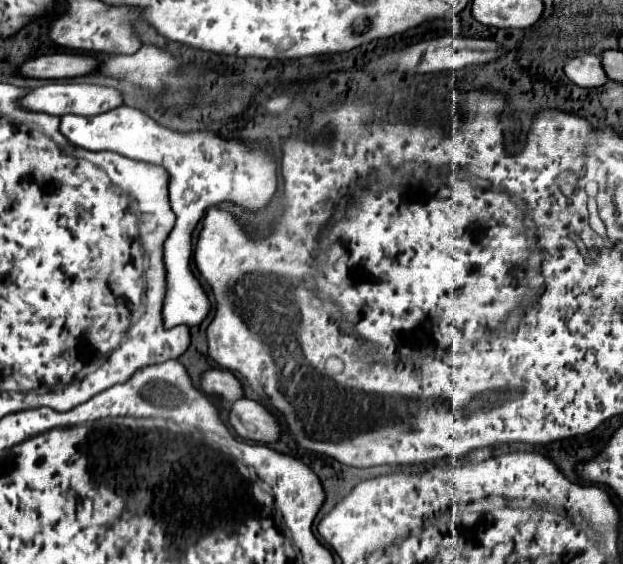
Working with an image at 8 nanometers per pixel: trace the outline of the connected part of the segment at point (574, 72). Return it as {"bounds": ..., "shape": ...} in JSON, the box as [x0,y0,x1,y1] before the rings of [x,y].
{"bounds":[565,54,607,88],"shape":[[[583,54],[573,58],[565,66],[565,74],[571,82],[575,82],[581,88],[599,88],[607,84],[607,74],[603,72],[601,60],[595,54]]]}

